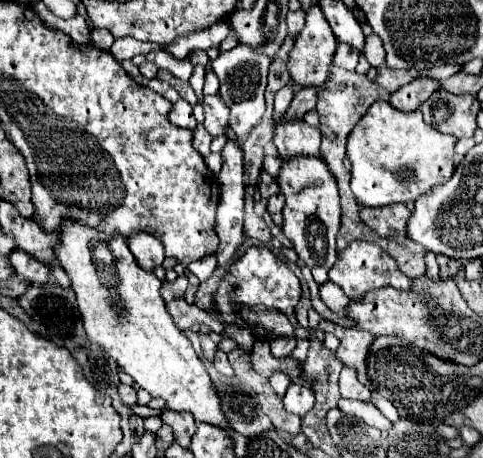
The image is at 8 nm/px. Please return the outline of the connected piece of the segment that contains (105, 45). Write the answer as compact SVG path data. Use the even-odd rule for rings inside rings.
M91 29L91 39L97 48L109 50L114 42L114 36L107 29Z

